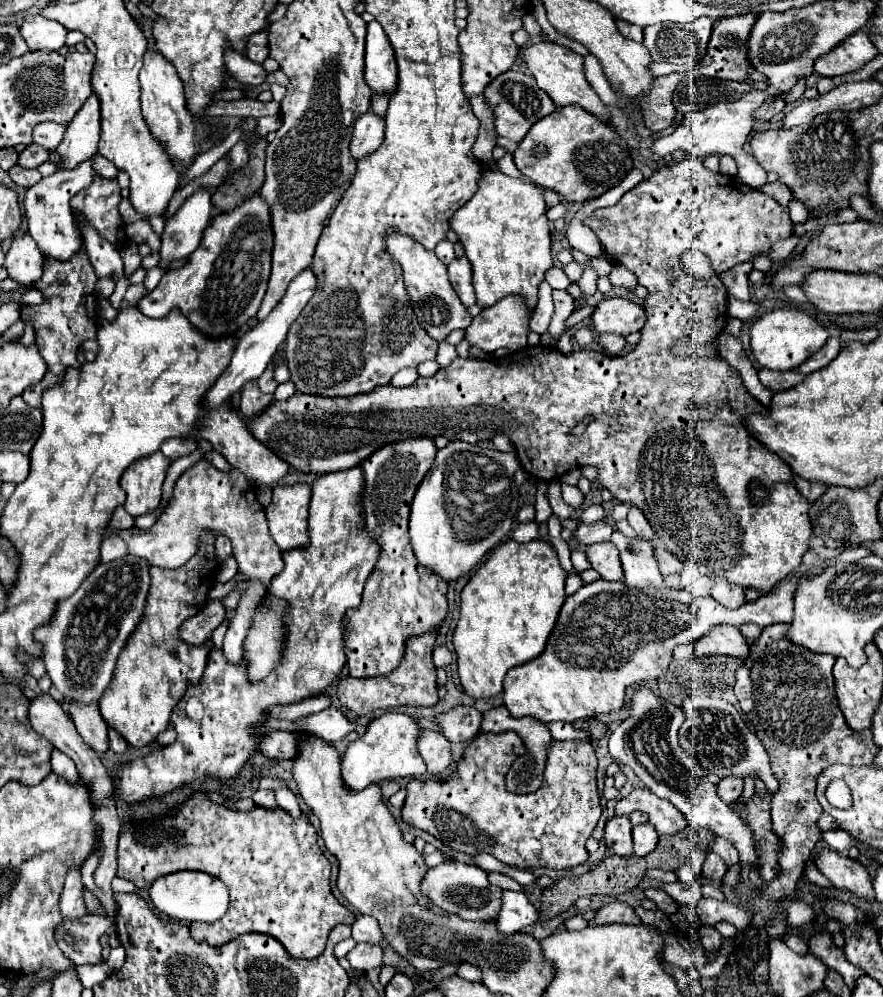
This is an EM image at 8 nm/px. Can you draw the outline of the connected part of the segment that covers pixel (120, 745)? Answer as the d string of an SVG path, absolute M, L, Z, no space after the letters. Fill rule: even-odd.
M109 728L109 748L117 754L127 750L127 742L123 740L123 736L119 736L119 732L115 732L113 728Z

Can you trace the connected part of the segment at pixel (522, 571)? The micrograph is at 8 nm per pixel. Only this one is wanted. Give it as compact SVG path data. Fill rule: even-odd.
M515 540L501 542L471 576L461 592L461 616L455 626L453 646L457 652L459 680L471 698L493 698L503 690L505 674L517 664L527 664L543 654L549 634L557 622L559 610L565 602L565 570L559 564L557 552L543 540L519 544Z

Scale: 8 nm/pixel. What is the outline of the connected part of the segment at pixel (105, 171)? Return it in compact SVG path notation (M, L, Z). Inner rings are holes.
M99 154L93 156L93 168L103 178L115 178L117 176L117 168L109 160L103 160L103 156L99 156Z

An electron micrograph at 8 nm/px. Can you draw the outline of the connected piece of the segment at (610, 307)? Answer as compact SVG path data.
M605 298L595 306L591 314L591 322L599 334L611 332L611 334L627 336L643 328L645 312L639 304L629 302L625 298Z

